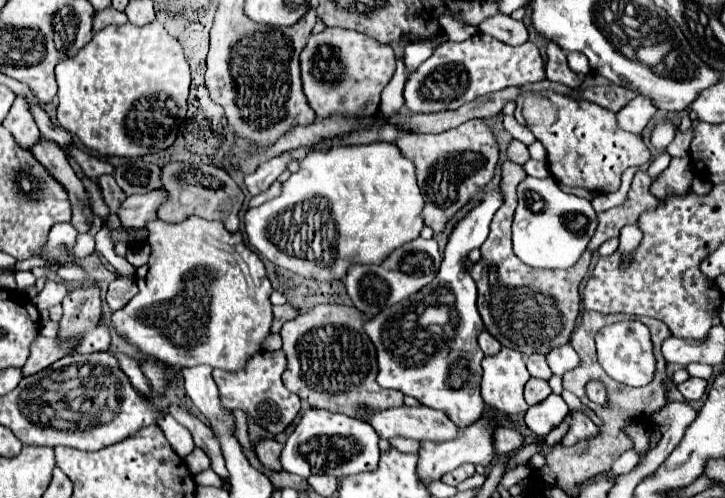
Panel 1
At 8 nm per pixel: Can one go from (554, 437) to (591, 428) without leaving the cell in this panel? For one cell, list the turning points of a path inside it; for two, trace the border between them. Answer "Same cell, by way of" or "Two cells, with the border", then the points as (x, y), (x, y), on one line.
Two cells, with the border (561, 443), (561, 439), (564, 437), (564, 434), (566, 434), (569, 428), (569, 421), (571, 421), (571, 415), (569, 415)

